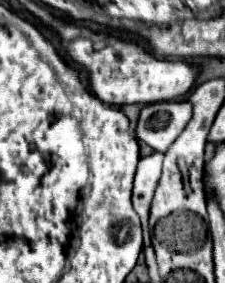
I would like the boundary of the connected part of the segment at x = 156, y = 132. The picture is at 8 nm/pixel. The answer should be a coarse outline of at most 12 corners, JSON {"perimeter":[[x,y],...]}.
{"perimeter":[[188,101],[146,105],[136,137],[166,153],[192,117]]}

